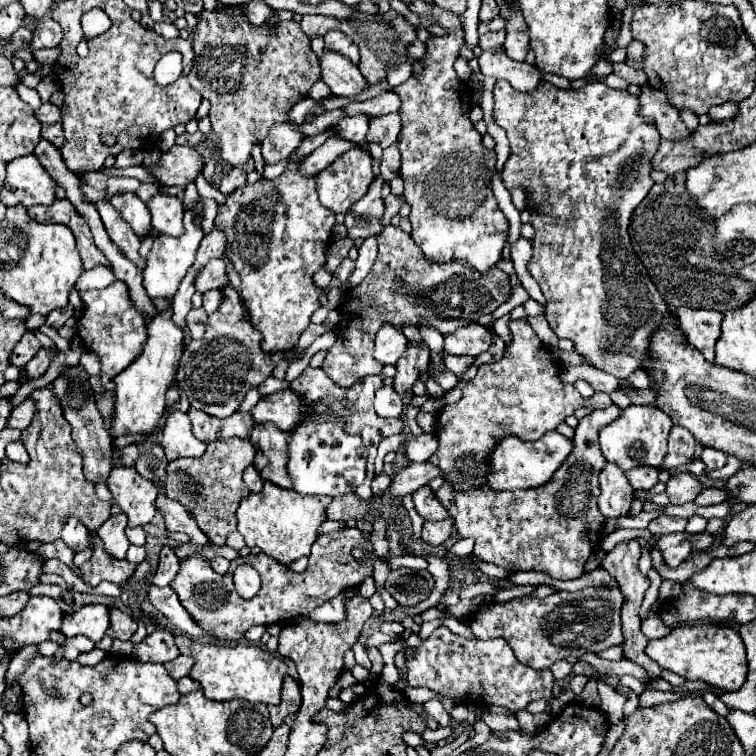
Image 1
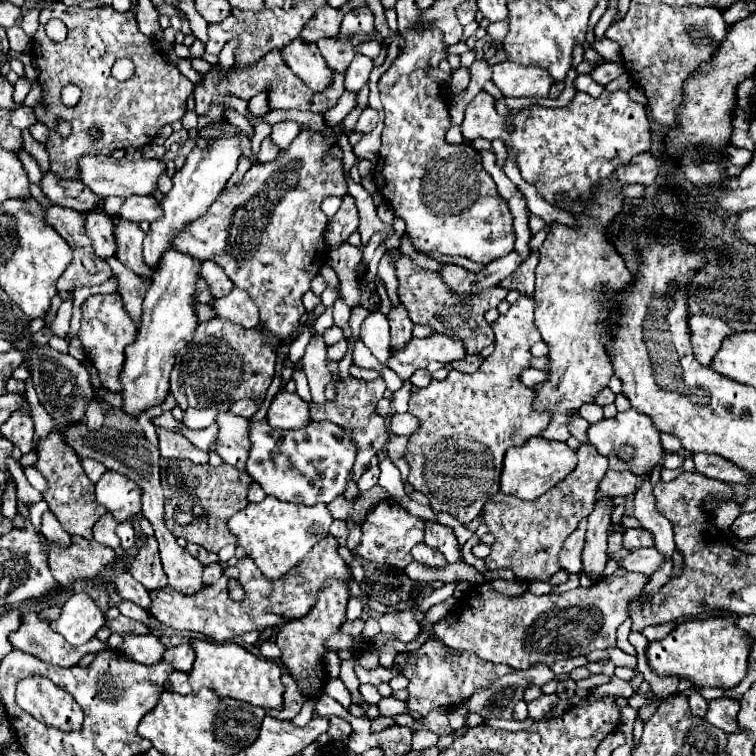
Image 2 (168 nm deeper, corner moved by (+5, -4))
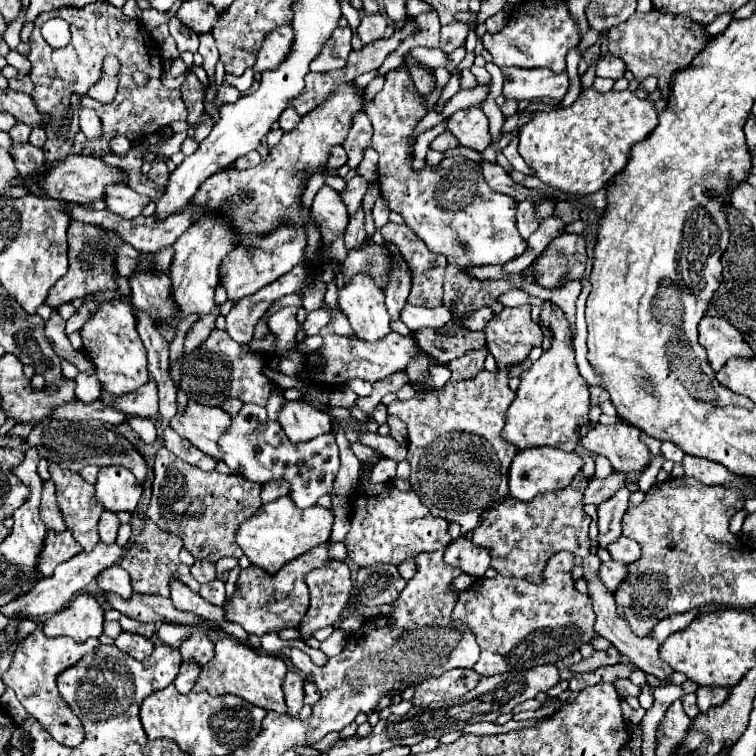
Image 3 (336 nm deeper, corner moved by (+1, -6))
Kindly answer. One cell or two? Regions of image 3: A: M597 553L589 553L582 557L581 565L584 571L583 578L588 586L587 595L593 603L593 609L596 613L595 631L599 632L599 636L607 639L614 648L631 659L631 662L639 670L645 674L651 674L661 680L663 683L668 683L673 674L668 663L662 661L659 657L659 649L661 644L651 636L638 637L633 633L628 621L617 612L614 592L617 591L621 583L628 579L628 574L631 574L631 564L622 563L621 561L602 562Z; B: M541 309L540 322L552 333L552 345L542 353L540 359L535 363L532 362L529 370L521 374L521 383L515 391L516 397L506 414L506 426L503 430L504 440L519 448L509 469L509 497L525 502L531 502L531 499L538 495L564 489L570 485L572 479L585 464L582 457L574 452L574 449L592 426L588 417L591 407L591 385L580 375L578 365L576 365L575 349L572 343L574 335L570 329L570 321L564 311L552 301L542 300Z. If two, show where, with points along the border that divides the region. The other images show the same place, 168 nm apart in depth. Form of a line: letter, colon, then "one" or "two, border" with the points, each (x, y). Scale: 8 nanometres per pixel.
A: two, border (602, 562), (599, 567), (598, 576), (603, 584), (613, 592)
B: two, border (519, 450), (531, 446), (546, 445), (566, 451), (573, 451)

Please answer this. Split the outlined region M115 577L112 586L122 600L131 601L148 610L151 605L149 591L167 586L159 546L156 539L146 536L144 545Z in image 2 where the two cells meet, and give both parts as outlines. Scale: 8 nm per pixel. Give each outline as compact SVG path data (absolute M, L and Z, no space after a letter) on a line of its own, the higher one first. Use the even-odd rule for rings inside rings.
M146 536L144 545L139 549L138 554L124 563L122 569L130 573L148 592L167 586L158 542L154 536Z
M120 572L115 577L112 586L115 588L116 593L122 597L122 600L131 601L146 610L150 607L151 598L148 590L136 581L130 573Z

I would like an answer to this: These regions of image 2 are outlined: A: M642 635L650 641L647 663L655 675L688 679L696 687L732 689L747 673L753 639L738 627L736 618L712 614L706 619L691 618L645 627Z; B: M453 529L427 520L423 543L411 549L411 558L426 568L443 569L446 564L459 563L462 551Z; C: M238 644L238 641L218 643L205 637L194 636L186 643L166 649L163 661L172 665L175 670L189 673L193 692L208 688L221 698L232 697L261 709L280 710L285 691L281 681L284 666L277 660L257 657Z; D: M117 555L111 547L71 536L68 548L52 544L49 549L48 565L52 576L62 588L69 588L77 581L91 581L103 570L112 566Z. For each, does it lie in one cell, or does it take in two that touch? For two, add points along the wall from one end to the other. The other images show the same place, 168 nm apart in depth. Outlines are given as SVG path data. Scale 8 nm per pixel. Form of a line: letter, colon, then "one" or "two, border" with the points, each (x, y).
A: two, border (677, 622), (663, 639), (650, 642)
B: two, border (422, 543), (435, 548), (447, 563)
C: two, border (191, 640), (195, 656), (189, 673)
D: one

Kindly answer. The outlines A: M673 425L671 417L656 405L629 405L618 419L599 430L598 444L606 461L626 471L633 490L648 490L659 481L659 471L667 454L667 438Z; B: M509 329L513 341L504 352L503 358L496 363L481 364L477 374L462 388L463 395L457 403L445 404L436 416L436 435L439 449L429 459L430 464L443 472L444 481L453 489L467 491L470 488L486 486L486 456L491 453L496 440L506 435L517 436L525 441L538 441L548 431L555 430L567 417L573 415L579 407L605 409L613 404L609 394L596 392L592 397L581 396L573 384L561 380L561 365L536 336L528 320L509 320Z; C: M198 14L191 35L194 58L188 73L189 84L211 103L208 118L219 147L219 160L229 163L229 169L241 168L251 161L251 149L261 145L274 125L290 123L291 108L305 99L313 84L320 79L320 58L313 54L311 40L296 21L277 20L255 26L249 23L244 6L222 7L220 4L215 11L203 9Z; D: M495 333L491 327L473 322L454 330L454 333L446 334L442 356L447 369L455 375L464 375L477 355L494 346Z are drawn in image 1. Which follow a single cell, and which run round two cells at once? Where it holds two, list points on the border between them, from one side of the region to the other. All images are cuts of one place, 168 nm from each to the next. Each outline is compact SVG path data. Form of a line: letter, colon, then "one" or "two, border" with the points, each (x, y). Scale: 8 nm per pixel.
A: two, border (659, 468), (657, 466), (643, 465), (626, 472)
B: one
C: one
D: two, border (444, 356), (451, 354), (474, 357)

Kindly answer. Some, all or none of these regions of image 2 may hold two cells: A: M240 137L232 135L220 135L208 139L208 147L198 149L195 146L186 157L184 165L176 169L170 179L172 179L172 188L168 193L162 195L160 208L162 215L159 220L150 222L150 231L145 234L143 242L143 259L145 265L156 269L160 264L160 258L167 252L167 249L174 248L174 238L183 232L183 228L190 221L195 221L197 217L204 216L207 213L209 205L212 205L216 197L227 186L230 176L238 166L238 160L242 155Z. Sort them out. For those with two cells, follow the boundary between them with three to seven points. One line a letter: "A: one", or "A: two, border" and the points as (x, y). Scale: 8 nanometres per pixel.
A: one

